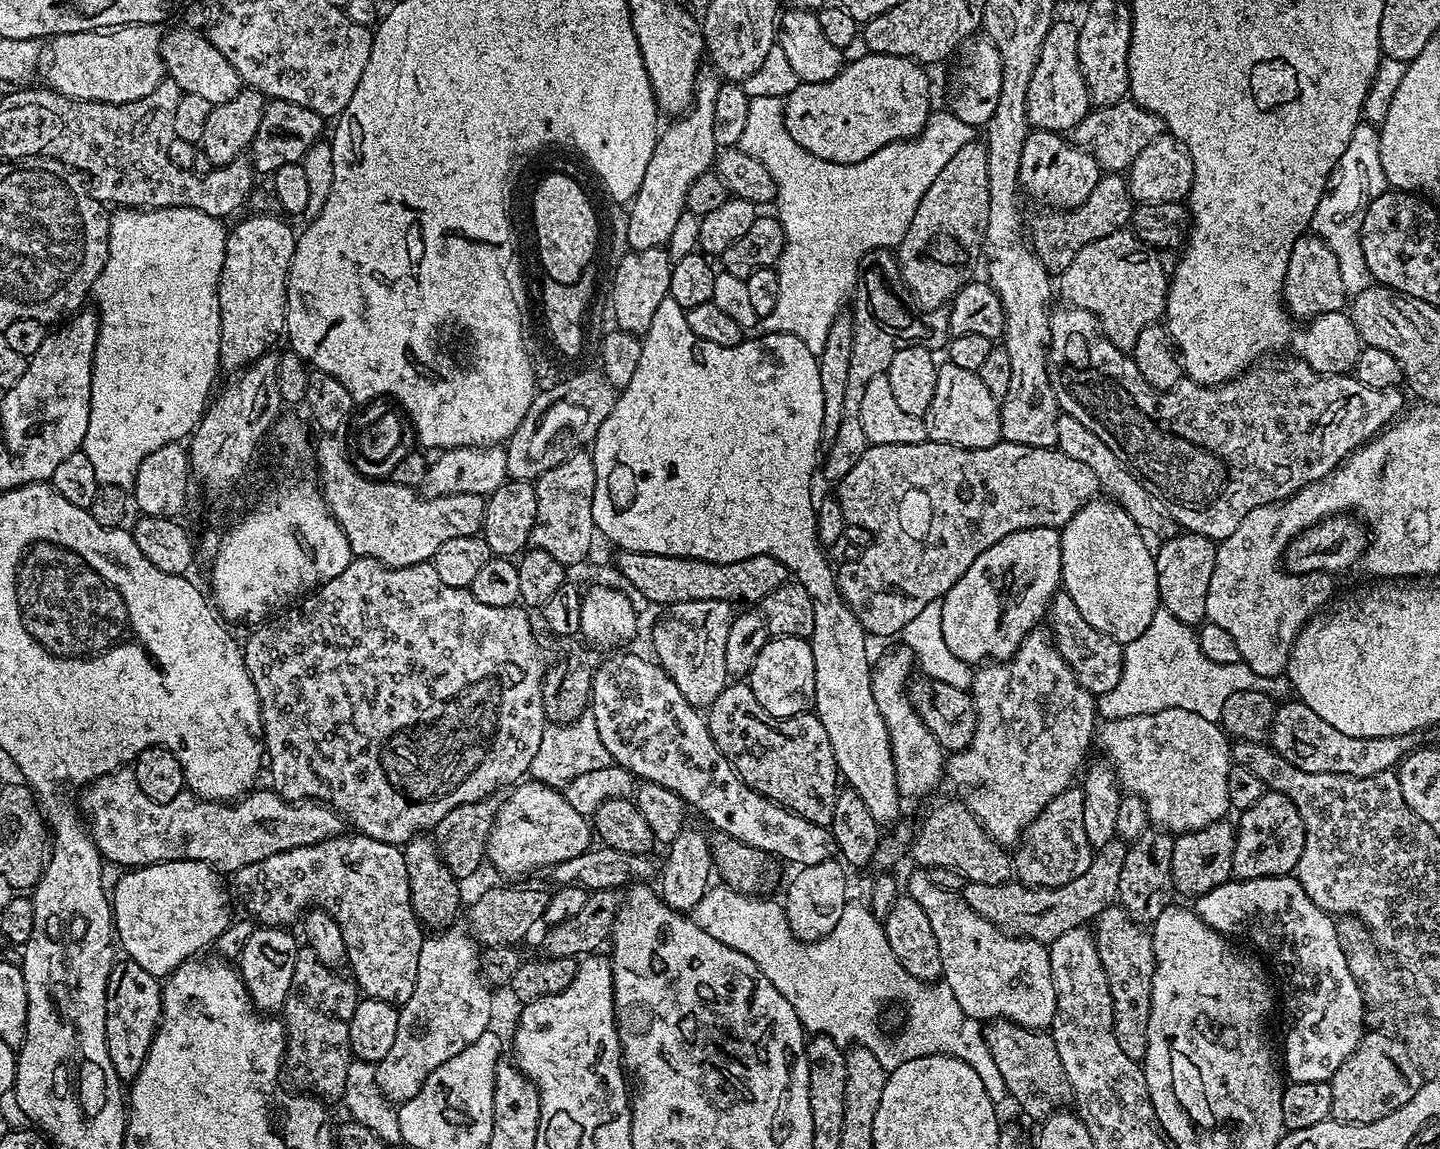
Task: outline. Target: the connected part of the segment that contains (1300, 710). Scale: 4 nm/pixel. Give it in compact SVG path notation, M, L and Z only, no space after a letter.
M1295 698L1289 700L1289 704L1281 703L1276 709L1272 719L1270 747L1278 754L1282 754L1286 762L1294 762L1298 770L1310 770L1310 774L1342 774L1354 778L1370 778L1374 774L1393 771L1405 756L1409 756L1421 747L1422 740L1419 740L1421 737L1414 732L1390 738L1350 738L1350 734L1342 734L1342 730L1334 730L1334 726L1326 722L1326 718L1318 718L1318 714L1310 710L1310 706L1301 704Z

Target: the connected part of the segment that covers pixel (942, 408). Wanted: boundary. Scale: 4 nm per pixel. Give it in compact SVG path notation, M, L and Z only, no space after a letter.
M944 362L937 367L936 373L938 382L934 384L934 398L930 400L930 406L922 417L928 439L939 444L953 444L959 448L985 448L1001 443L1000 401L994 398L994 394L990 394L990 390L986 390L979 372L962 370L962 366Z

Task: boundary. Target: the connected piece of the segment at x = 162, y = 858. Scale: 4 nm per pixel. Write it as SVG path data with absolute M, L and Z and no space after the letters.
M120 766L108 776L100 776L87 785L79 793L78 808L103 859L109 865L121 864L121 869L124 870L145 868L147 864L193 860L206 862L221 874L235 874L242 870L242 866L250 866L250 862L262 862L262 858L270 858L270 854L282 854L282 850L317 844L345 831L344 817L327 804L317 804L315 800L293 802L282 799L277 792L271 790L256 791L249 791L235 802L221 802L201 800L199 796L193 796L185 790L178 794L178 798L170 798L170 802L159 804L150 802L150 798L138 790L138 782L131 767Z

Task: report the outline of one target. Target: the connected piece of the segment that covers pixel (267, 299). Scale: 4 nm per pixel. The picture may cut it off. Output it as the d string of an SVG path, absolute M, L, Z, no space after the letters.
M248 216L231 225L218 282L220 307L220 368L235 374L259 356L269 355L288 323L288 267L297 233L287 219Z

